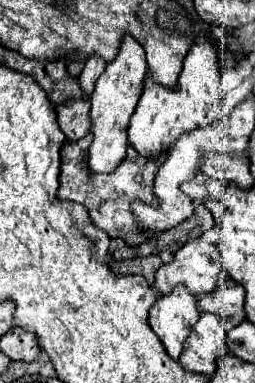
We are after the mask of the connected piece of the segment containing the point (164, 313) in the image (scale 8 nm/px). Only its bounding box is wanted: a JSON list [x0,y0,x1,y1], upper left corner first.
[149,286,199,360]

